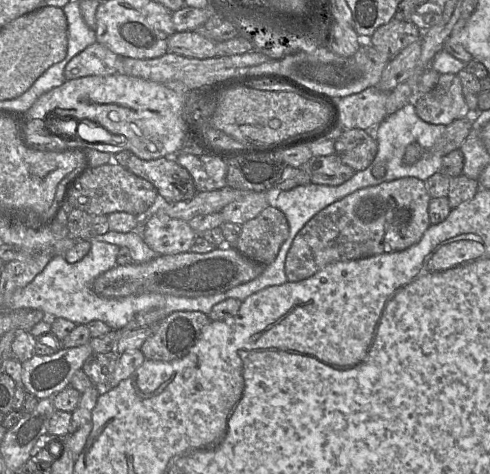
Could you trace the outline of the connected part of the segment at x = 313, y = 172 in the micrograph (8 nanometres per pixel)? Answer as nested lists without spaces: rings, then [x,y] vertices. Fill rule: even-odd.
[[[335,154],[312,156],[300,168],[308,174],[312,184],[328,186],[338,186],[349,180],[356,172]]]

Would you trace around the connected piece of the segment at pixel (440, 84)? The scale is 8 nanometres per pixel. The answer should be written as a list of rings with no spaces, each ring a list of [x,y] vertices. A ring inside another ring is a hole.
[[[440,74],[437,84],[427,93],[416,95],[414,105],[417,115],[425,122],[449,125],[469,114],[463,87],[455,74]]]

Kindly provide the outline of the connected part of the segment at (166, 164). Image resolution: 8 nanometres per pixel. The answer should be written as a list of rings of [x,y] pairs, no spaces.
[[[129,150],[117,152],[113,156],[122,167],[152,183],[161,201],[188,201],[197,193],[192,176],[173,156],[143,160]]]

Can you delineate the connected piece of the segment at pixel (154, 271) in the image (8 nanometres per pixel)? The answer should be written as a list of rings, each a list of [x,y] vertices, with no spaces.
[[[225,244],[203,254],[188,251],[175,255],[159,255],[146,263],[117,265],[96,277],[92,290],[104,298],[121,298],[146,292],[188,298],[211,296],[255,279],[265,266]]]

